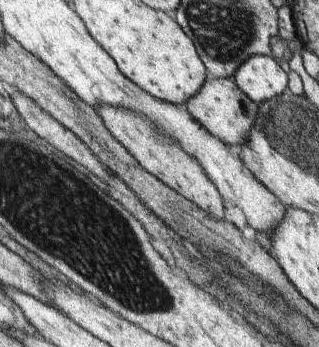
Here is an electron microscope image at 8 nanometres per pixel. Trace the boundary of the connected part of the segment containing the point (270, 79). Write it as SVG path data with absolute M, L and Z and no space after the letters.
M256 55L235 70L233 80L243 93L260 104L288 91L287 70L273 55Z

